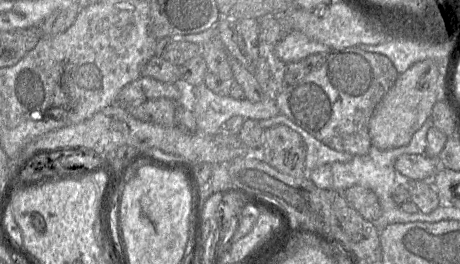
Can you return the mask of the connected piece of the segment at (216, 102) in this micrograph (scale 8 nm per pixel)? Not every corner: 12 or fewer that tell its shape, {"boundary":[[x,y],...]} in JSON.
{"boundary":[[194,88],[199,132],[215,135],[233,116],[260,121],[280,114],[275,99],[253,103]]}

